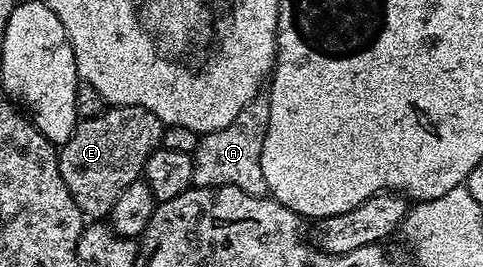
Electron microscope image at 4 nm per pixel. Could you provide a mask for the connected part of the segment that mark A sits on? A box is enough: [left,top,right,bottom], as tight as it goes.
[195,93,269,196]

